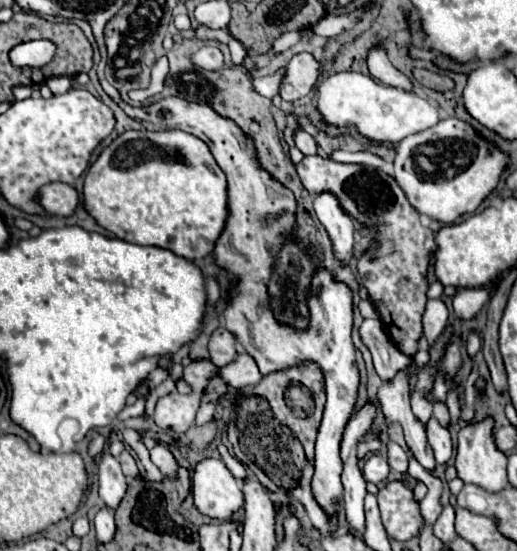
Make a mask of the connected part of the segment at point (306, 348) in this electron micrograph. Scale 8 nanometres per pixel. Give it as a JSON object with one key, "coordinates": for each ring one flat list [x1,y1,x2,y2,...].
{"coordinates":[[102,59,98,67,98,79,102,89,112,97,114,103,122,107,122,111,132,117,140,119,140,123,148,131,160,131,160,129,180,129,186,133,196,135,202,139,220,169,228,177,228,207,230,217,226,223,226,229,222,231,220,239,214,247,214,257,220,267,226,267,230,275,236,281,236,287,232,291,230,305,224,311,224,327,234,333,234,339,242,349,254,357,258,369,262,375,282,371,286,367,294,367,296,359,310,359,322,369,324,375,324,389,326,389,326,405,324,405,324,417,318,429,316,439,316,473,312,477,312,491,316,501,322,505,322,509,330,515,336,513,340,507,340,495,344,493,340,475,342,475,342,459,340,459,340,441,342,441,342,429,346,427,346,421,350,419,350,413,354,409,354,403,358,399,358,385,360,385,360,373,356,365,356,349,352,343,352,291,344,283,336,283,334,277,320,269,314,273,310,295,308,295,308,307,310,307,310,327,304,333,298,333,290,327,284,327,276,323,272,317,272,309,268,303,268,277,272,275,272,261,274,255,280,251,282,233,294,231,294,213,296,213,296,199,290,189,274,181,264,169,260,169,258,161,254,159,256,149,252,145,252,139,242,133,242,129,226,119,220,117,210,105,206,103,190,103,180,97,164,97,158,103,152,105,128,105,122,101,118,91,104,79,104,67,106,59]]}

